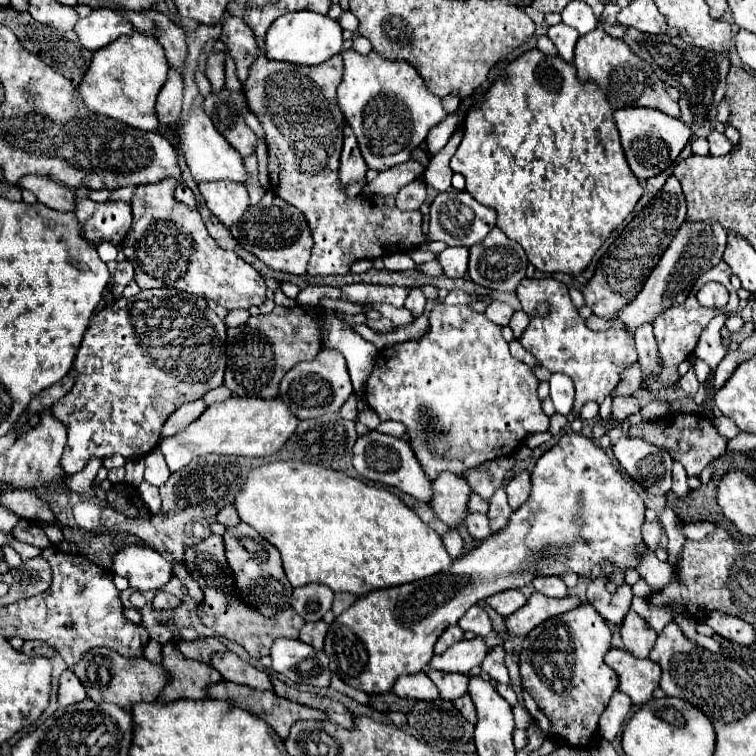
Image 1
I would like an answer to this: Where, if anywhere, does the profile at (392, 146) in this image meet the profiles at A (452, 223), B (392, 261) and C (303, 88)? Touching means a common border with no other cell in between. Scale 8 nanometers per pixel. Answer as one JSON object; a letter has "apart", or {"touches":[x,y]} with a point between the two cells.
{"A":"apart","B":"apart","C":{"touches":[337,88]}}

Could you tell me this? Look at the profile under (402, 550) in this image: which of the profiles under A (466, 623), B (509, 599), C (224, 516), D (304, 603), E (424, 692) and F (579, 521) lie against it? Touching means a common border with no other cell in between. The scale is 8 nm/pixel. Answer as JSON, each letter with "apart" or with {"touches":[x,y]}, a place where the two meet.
{"A":"apart","B":"apart","C":{"touches":[236,512]},"D":{"touches":[317,583]},"E":"apart","F":{"touches":[409,582]}}

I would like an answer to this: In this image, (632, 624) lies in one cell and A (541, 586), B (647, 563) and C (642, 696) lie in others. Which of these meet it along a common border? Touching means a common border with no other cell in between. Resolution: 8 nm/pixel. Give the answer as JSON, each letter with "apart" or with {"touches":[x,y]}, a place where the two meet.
{"A":"apart","B":"apart","C":{"touches":[635,655]}}

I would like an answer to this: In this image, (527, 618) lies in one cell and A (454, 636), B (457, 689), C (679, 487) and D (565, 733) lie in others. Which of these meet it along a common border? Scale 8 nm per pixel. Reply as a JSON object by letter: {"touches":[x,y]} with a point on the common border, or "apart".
{"A":"apart","B":"apart","C":"apart","D":{"touches":[552,617]}}

